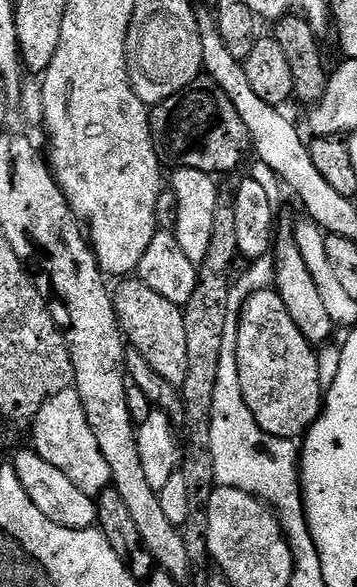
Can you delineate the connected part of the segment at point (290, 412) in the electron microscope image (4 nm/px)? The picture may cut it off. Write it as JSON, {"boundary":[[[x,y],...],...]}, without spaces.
{"boundary":[[[277,289],[257,290],[246,299],[240,313],[236,353],[244,404],[264,432],[277,438],[301,439],[324,401],[322,370],[314,355],[315,347],[296,328],[296,320],[288,316]]]}

